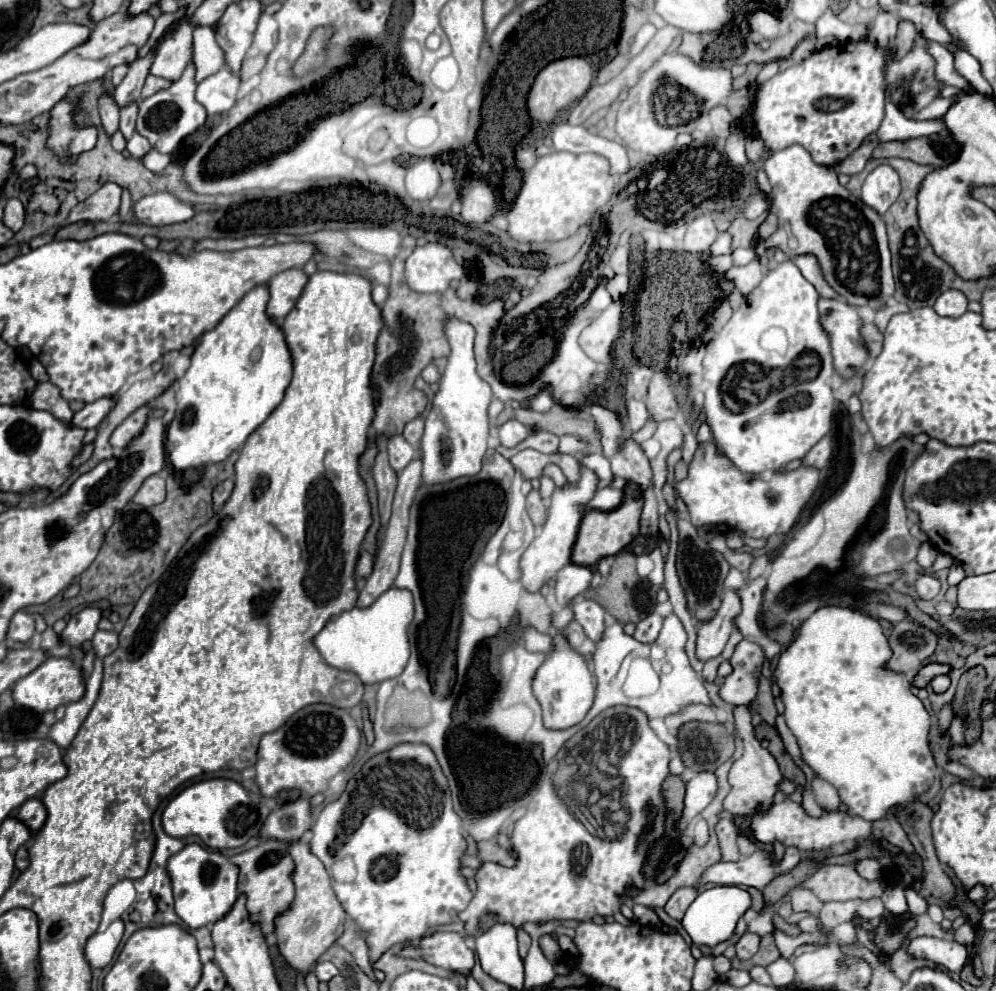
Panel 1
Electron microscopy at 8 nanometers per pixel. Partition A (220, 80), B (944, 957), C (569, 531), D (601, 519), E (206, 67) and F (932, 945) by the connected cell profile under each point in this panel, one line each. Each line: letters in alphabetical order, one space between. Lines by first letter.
A
B F
C
D
E

